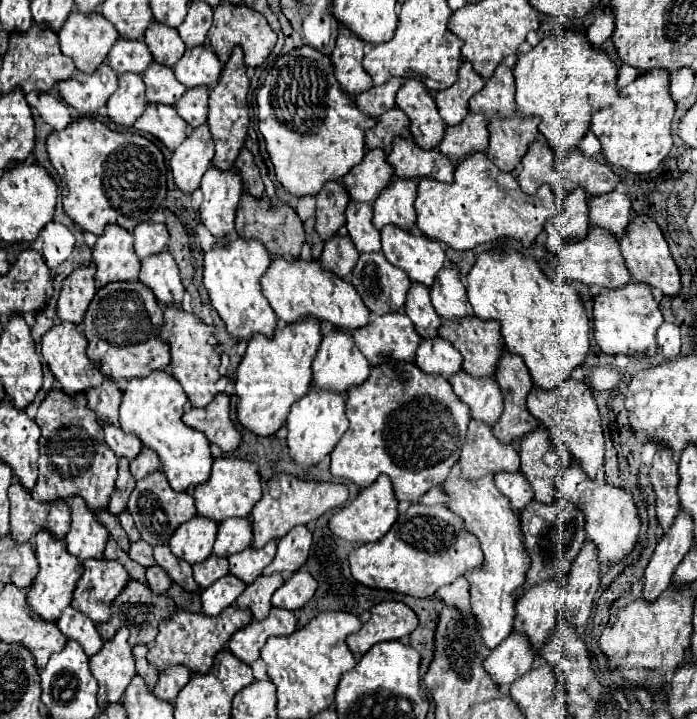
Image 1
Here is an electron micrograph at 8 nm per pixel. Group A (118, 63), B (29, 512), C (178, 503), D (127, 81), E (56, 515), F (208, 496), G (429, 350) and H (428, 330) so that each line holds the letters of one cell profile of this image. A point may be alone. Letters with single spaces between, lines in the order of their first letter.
A
B E
C
D
F
G
H

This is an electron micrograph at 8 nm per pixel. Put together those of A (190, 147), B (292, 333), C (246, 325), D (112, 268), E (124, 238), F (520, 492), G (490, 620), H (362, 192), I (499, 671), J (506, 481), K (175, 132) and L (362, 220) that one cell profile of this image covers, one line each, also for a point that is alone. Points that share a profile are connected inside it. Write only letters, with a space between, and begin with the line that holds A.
A
B
C
D E
F J
G
H
I
K
L

